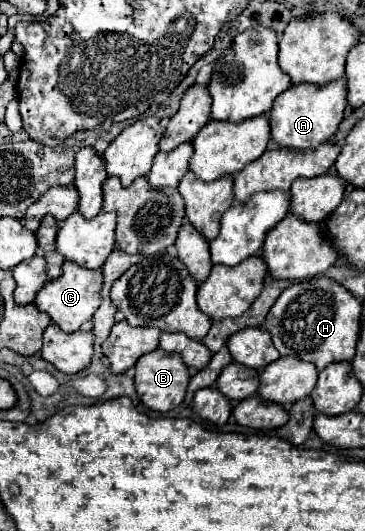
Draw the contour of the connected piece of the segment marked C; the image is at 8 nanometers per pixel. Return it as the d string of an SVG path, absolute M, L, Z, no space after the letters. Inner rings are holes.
M73 261L63 263L63 275L55 281L45 283L45 287L37 293L35 305L45 311L65 333L77 331L85 321L93 319L95 311L101 305L101 287L103 287L103 273L101 269L87 269Z

